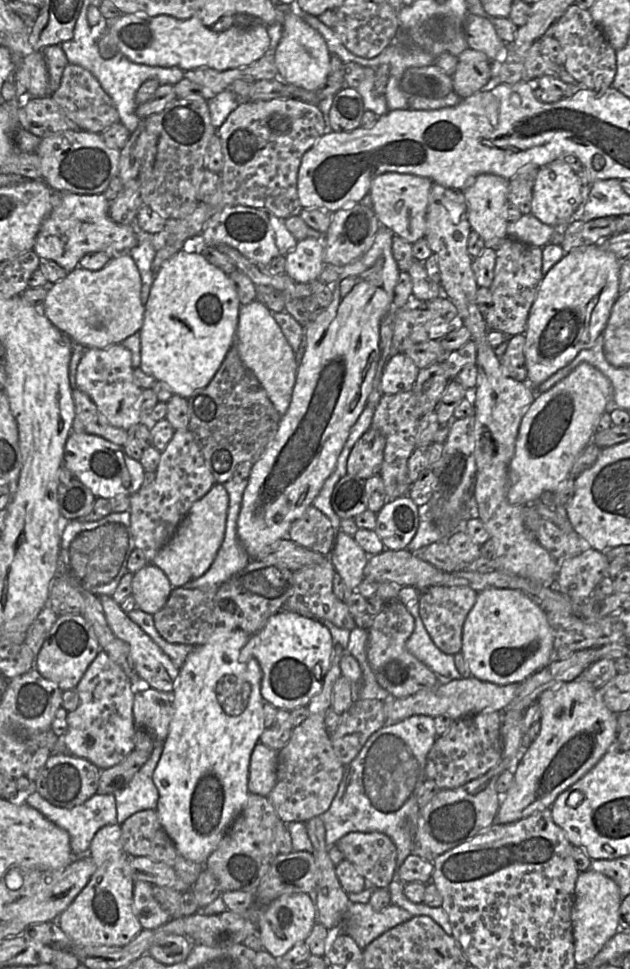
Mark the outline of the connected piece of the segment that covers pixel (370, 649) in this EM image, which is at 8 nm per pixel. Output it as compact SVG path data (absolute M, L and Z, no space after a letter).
M398 600L385 603L367 629L367 659L378 684L394 698L404 698L422 690L437 688L442 679L406 648L406 641L414 629L413 616Z

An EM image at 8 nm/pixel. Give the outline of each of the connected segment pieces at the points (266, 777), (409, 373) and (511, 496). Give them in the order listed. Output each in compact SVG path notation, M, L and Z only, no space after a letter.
M258 742L250 757L248 791L268 796L277 780L278 751Z
M405 353L391 356L383 369L380 389L383 394L393 395L413 388L419 368Z
M587 362L580 363L549 390L536 393L521 420L514 455L509 463L507 499L511 504L530 505L539 500L543 492L555 492L562 486L580 453L591 443L601 415L612 407L612 393L610 380Z

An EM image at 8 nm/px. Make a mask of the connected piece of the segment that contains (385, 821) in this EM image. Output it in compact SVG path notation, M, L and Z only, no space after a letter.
M413 715L378 729L368 738L358 755L344 767L338 791L329 809L319 817L324 823L327 845L336 844L350 832L381 832L390 837L397 850L395 877L388 886L392 904L402 907L413 916L431 917L447 935L452 936L445 910L411 902L403 892L405 883L397 877L398 869L412 853L407 816L412 807L417 805L418 795L426 779L427 755L437 737L434 719L426 715Z

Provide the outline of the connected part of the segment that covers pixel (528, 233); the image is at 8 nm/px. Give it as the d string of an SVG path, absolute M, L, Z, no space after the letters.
M525 214L516 221L509 222L507 236L531 246L543 248L549 243L555 228L542 223L532 214Z

